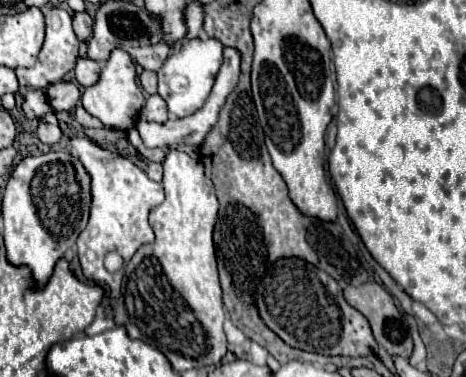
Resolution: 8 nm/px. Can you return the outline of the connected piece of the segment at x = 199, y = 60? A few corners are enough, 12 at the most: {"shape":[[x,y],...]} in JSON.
{"shape":[[188,40],[158,70],[170,116],[200,110],[222,66],[222,44]]}

